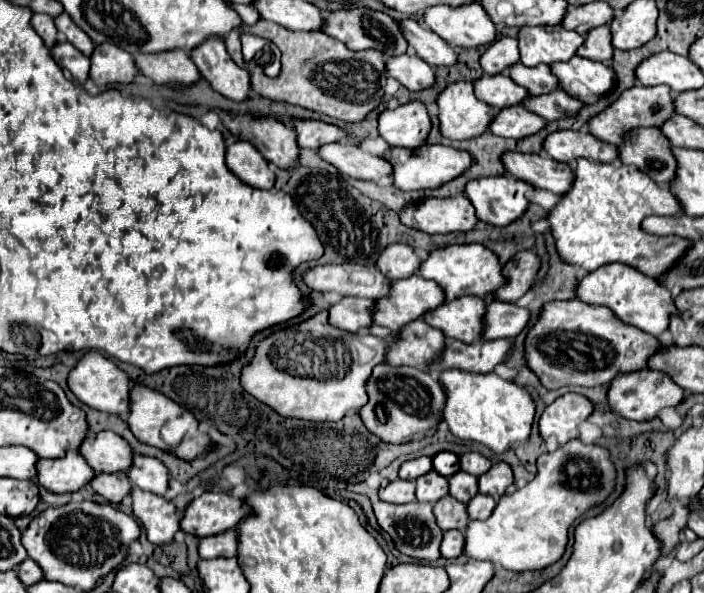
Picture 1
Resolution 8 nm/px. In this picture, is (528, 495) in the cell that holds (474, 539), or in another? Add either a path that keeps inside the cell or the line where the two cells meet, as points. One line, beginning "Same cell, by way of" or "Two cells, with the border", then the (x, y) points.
Same cell, by way of (500, 534)

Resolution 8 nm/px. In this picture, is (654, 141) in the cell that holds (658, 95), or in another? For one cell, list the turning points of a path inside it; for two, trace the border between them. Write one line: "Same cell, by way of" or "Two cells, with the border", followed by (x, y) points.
Two cells, with the border (619, 148), (624, 144), (626, 137), (629, 136), (629, 134), (632, 133), (634, 129), (641, 129), (644, 127), (660, 127)

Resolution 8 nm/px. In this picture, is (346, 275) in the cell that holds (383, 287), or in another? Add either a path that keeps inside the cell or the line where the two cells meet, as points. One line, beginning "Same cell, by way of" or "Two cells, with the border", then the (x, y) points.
Same cell, by way of (353, 287), (343, 278)

